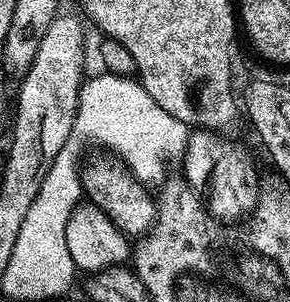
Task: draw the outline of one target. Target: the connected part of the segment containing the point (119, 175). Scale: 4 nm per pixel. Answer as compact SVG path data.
M101 152L89 163L80 167L81 189L84 197L107 212L110 220L120 228L126 236L140 236L152 226L157 219L157 204L154 195L149 195L150 187L141 182L116 153Z

